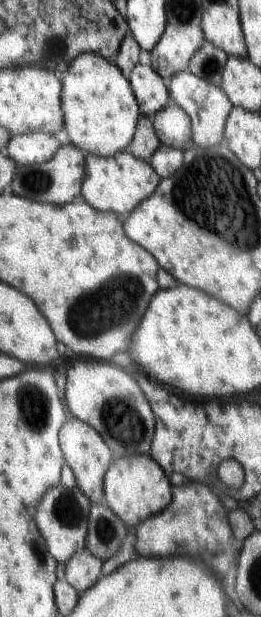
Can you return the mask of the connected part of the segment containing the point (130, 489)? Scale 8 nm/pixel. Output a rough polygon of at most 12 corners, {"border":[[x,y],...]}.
{"border":[[150,454],[115,456],[106,504],[137,527],[172,500]]}

